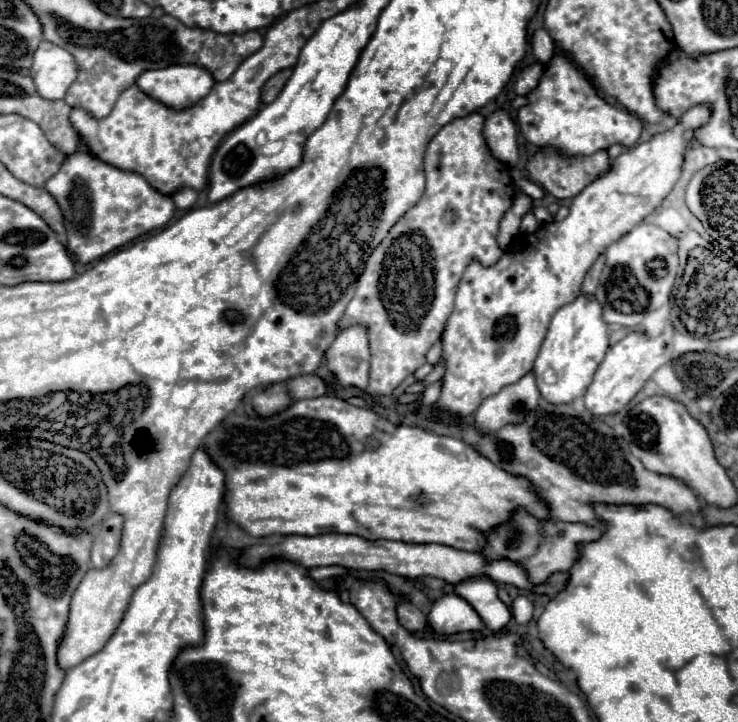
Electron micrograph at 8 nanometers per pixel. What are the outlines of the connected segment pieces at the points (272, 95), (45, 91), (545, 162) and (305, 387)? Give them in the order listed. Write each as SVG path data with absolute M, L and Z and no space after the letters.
M290 68L280 70L278 74L274 74L274 76L264 84L264 88L262 88L262 102L264 102L264 104L270 104L272 100L276 100L276 96L278 96L280 90L284 88L286 80L290 78L290 74L292 74Z
M42 40L32 56L30 76L36 82L40 96L44 98L64 98L68 86L78 74L76 62L68 50Z
M540 150L536 156L530 158L526 168L530 172L530 180L542 184L548 194L552 194L556 198L574 198L594 178L598 178L600 174L604 174L610 168L610 160L608 160L606 150L600 150L600 152L590 154L590 156L572 156L572 158L566 158L554 150Z
M316 374L296 376L296 378L288 380L288 390L290 390L290 394L292 394L294 400L314 398L314 396L324 396L324 392L326 392L322 378L316 376Z

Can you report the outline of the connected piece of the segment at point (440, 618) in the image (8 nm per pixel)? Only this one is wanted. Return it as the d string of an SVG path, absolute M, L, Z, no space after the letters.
M444 594L432 604L432 610L426 618L426 628L436 636L452 636L462 632L478 632L484 628L480 616L464 598L456 594Z

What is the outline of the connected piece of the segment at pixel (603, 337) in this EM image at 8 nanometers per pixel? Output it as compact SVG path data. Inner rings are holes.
M578 294L562 306L548 326L540 354L534 362L534 374L540 394L552 404L570 404L582 398L592 376L608 350L608 326L602 318L602 306L594 294Z

